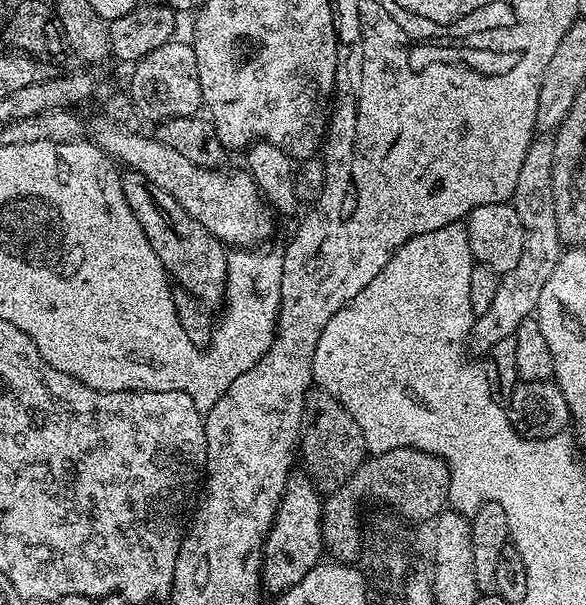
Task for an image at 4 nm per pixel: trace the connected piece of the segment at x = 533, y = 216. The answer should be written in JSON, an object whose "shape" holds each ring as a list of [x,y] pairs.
{"shape":[[[532,141],[521,164],[521,176],[517,176],[517,188],[513,195],[517,216],[521,216],[521,228],[525,232],[525,248],[521,248],[521,260],[513,272],[502,275],[497,296],[489,312],[478,315],[471,326],[469,346],[472,351],[489,352],[497,343],[514,335],[521,320],[536,313],[545,280],[553,276],[559,255],[565,247],[557,236],[557,216],[553,212],[553,152],[551,142]]]}

